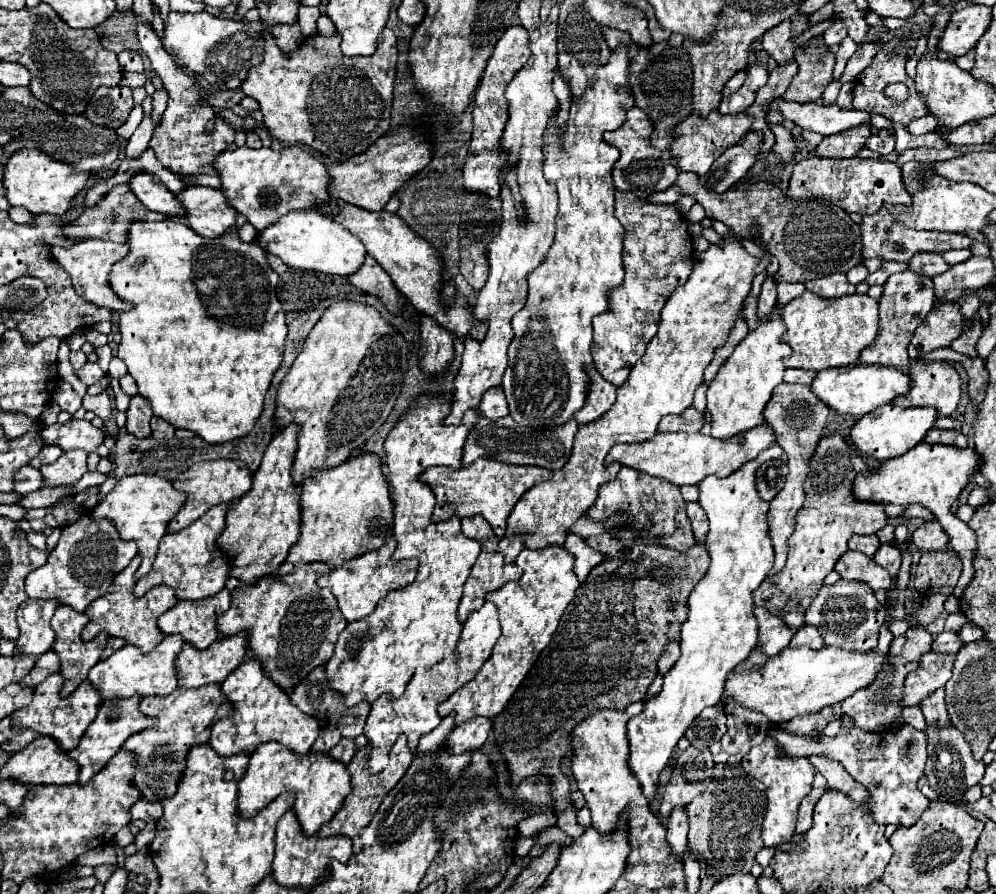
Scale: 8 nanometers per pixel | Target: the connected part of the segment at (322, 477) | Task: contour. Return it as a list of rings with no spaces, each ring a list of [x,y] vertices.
[[[359,449],[349,461],[337,467],[313,471],[301,487],[303,531],[277,569],[277,575],[293,573],[297,567],[311,561],[323,561],[331,569],[337,569],[353,557],[379,549],[393,537],[393,501],[379,455]]]

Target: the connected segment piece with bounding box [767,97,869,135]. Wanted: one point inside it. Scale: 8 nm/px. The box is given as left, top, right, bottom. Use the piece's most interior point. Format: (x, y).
(826, 119)

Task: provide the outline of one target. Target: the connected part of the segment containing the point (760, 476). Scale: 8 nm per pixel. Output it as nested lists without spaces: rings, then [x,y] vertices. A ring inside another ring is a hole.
[[[781,459],[765,461],[757,469],[755,481],[757,481],[757,491],[759,491],[761,499],[771,501],[781,491],[783,483],[785,483],[785,477],[787,477],[787,471],[789,471],[789,467]]]

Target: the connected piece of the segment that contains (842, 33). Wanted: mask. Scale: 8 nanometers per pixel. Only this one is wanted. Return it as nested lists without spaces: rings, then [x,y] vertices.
[[[837,19],[837,21],[833,23],[833,27],[823,33],[823,39],[825,39],[825,43],[827,43],[829,47],[835,45],[835,43],[841,43],[843,37],[847,37],[847,25],[845,25],[845,21],[841,21],[841,19]]]

